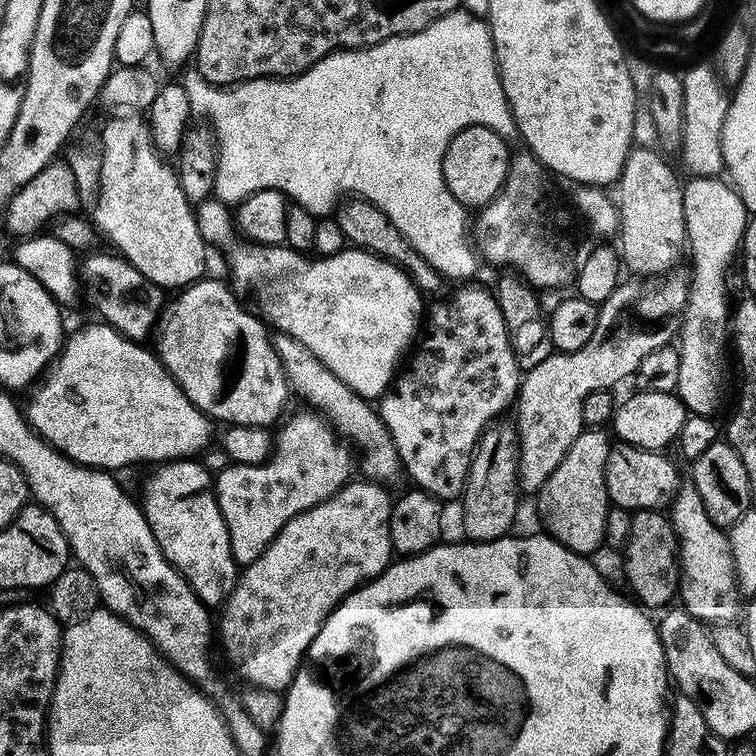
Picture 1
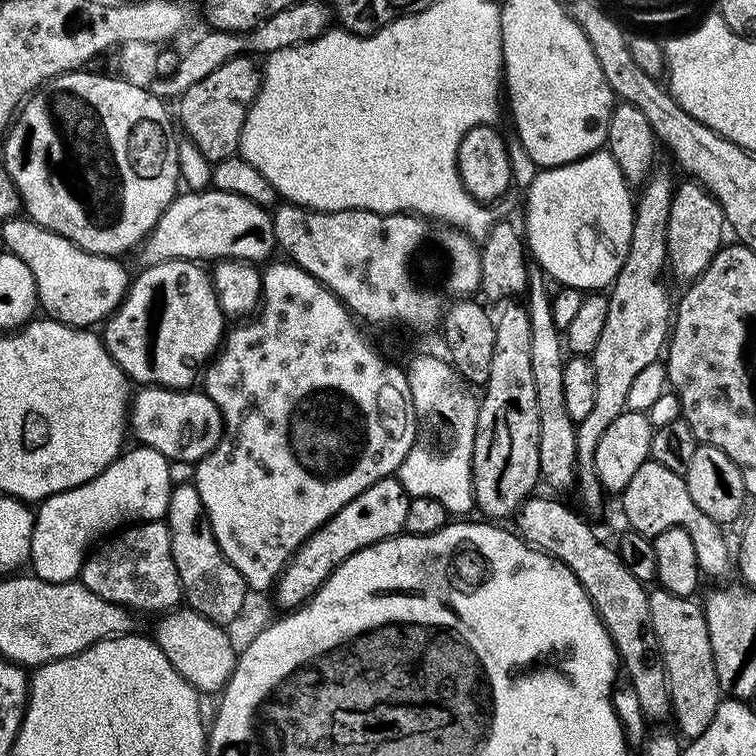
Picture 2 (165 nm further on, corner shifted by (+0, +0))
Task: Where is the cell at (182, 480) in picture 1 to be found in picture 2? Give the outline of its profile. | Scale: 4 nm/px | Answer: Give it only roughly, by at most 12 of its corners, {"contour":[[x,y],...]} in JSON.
{"contour":[[195,483],[166,523],[187,607],[227,626],[249,591],[222,554]]}

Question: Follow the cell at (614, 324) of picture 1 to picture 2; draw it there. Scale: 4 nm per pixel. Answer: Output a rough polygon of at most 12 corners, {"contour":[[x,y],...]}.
{"contour":[[679,185],[666,226],[671,275],[691,282],[725,243],[720,203]]}

